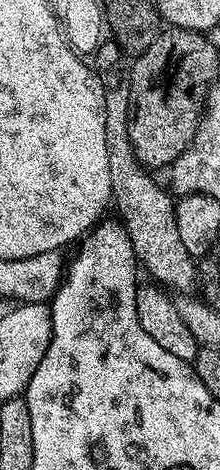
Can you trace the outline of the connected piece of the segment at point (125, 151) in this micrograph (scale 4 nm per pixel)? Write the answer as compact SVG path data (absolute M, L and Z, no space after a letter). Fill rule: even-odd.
M109 90L106 101L106 158L110 160L110 189L114 200L114 211L128 230L137 264L153 275L161 288L172 293L188 293L198 283L198 263L186 253L182 237L178 237L178 223L174 210L174 199L167 190L156 184L157 177L144 167L134 155L134 147L127 135L128 93L127 90Z

